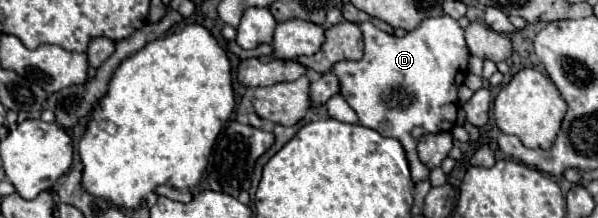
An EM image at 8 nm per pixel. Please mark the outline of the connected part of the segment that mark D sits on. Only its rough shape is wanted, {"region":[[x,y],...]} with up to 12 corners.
{"region":[[452,16],[402,38],[360,24],[332,72],[358,122],[402,140],[448,132],[470,50]]}

